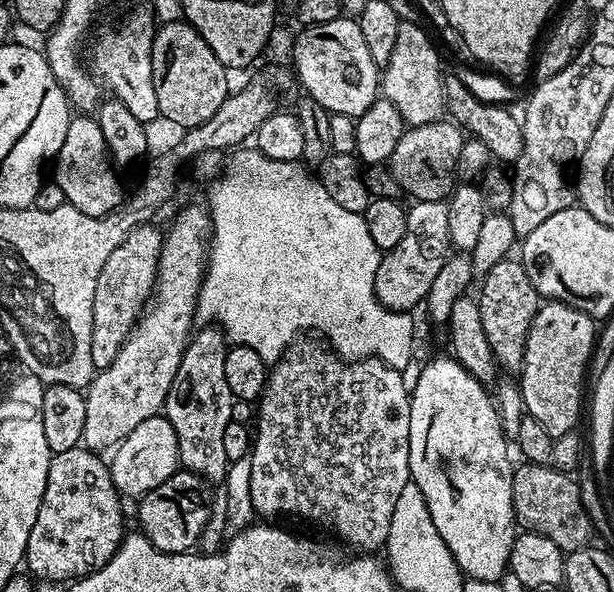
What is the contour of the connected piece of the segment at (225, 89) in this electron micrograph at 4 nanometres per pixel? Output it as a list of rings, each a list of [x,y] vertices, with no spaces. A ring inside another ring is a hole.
[[[187,20],[165,22],[157,29],[152,37],[152,71],[160,118],[181,128],[206,124],[230,93],[229,71]]]

